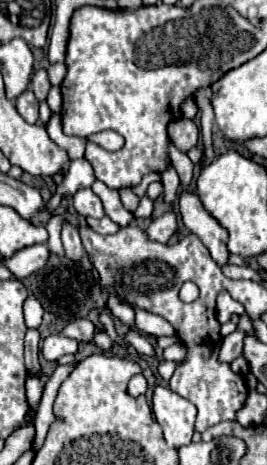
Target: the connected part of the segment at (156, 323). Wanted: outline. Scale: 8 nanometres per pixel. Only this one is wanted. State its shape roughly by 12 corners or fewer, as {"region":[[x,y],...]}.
{"region":[[136,307],[136,327],[144,335],[174,335],[166,319]]}

